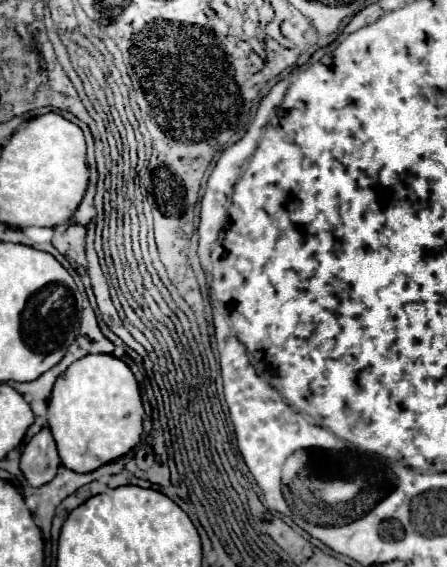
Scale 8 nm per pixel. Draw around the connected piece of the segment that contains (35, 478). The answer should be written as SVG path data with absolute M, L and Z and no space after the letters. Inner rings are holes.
M48 428L40 430L22 450L20 470L32 488L48 484L60 466L56 442Z

